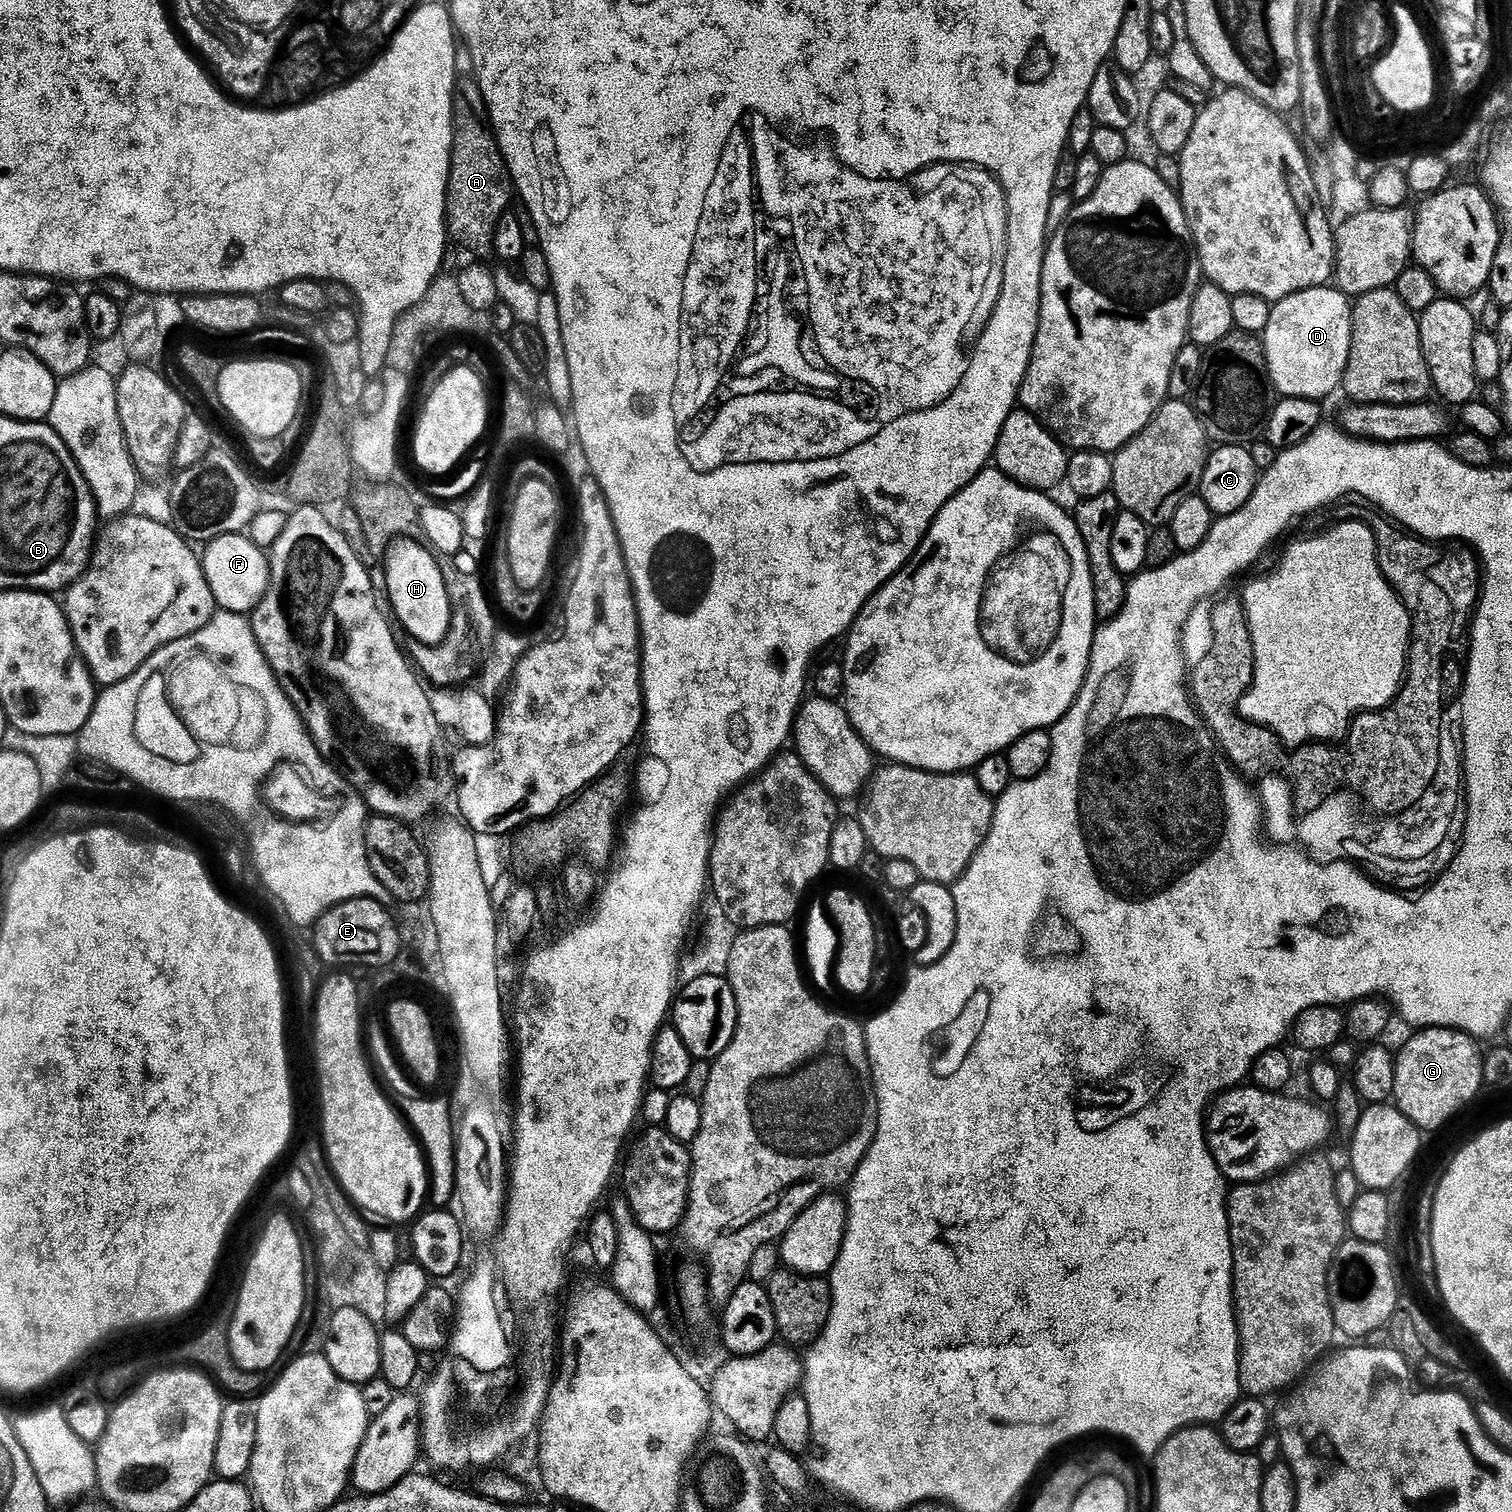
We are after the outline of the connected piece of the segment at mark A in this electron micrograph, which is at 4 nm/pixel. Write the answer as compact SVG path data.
M461 79L456 94L456 138L452 143L452 173L448 179L448 234L468 252L477 252L477 257L489 255L492 252L492 243L496 234L496 223L509 211L508 204L514 200L514 185L512 173L508 170L508 162L500 153L500 144L491 131L486 130L485 121L481 113L485 111L484 97L475 83Z

